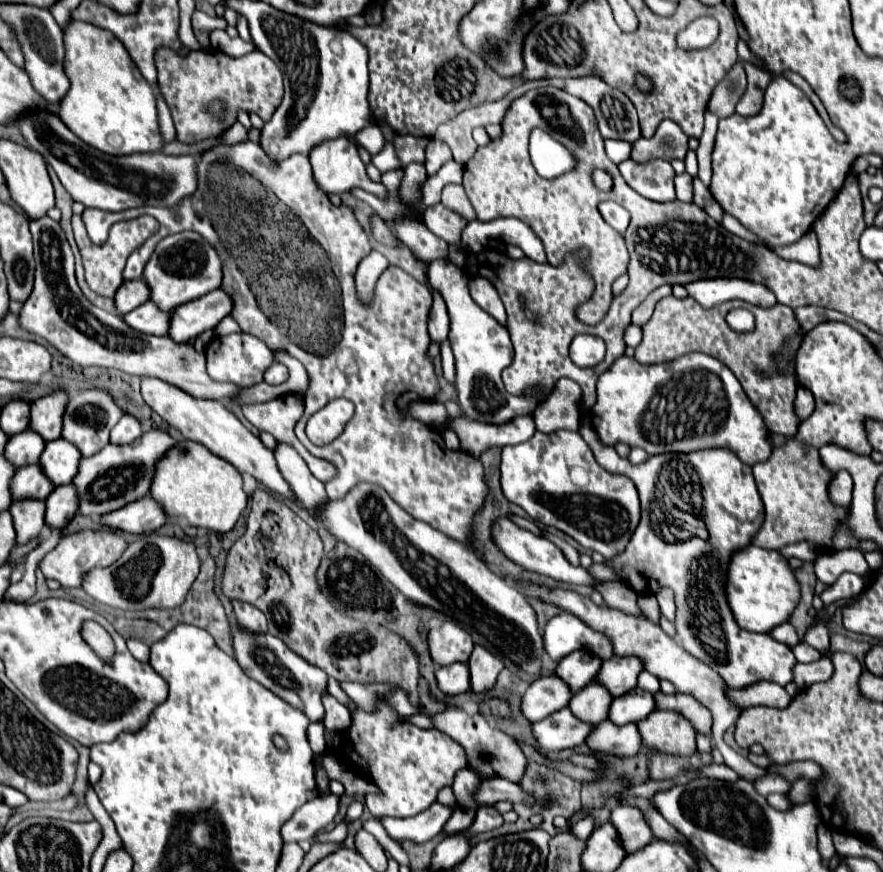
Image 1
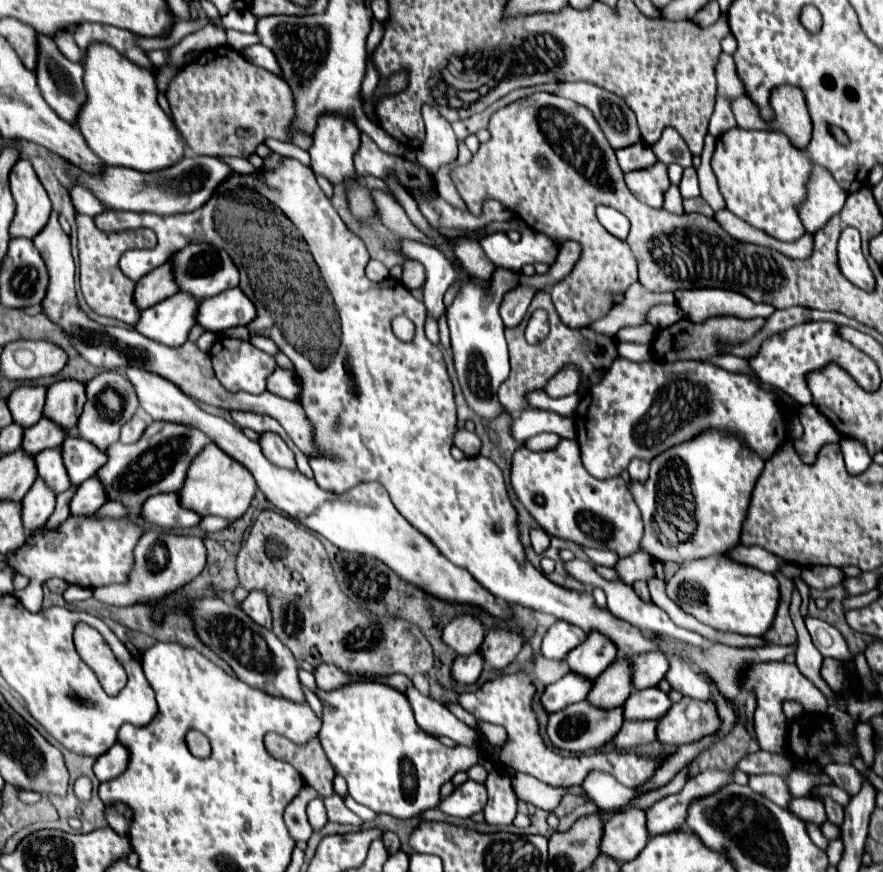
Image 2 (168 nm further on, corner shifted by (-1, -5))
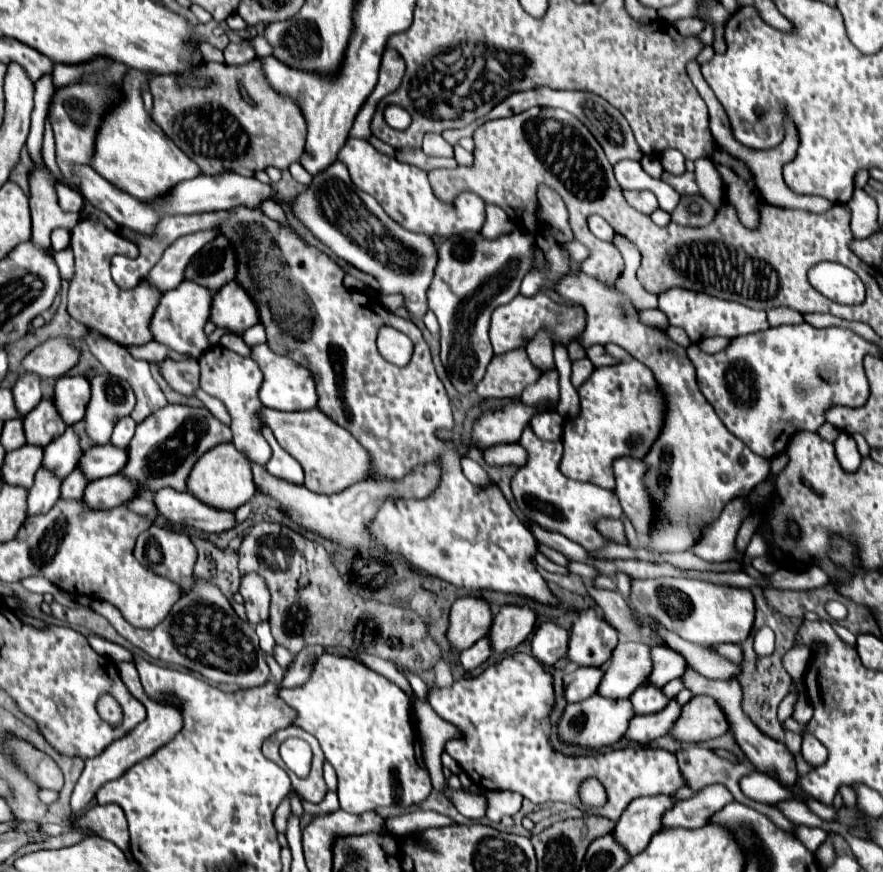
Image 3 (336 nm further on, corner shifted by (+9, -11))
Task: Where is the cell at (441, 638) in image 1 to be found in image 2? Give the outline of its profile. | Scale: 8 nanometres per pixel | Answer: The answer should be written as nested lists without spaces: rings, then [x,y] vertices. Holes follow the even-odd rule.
[[[457,616],[443,628],[441,640],[445,646],[455,650],[457,656],[469,656],[479,650],[483,636],[485,636],[485,630],[477,618]]]

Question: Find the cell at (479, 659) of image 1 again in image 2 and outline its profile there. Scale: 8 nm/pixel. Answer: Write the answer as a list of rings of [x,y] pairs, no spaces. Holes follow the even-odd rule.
[[[489,630],[481,644],[481,656],[493,670],[503,670],[521,650],[523,636],[507,630]]]

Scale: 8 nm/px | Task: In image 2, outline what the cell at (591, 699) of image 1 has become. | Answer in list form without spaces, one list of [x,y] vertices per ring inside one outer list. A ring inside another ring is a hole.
[[[617,658],[607,668],[607,672],[603,672],[593,682],[593,688],[585,700],[591,700],[591,704],[595,704],[595,708],[617,708],[623,704],[623,700],[627,700],[627,696],[631,696],[631,658],[623,658],[623,660]]]

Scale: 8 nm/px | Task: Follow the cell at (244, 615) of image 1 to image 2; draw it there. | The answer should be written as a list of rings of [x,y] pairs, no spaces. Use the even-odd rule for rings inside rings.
[[[249,592],[249,596],[241,602],[243,612],[247,612],[247,616],[251,616],[251,620],[255,620],[259,626],[263,628],[271,628],[271,612],[269,612],[269,604],[267,604],[267,596],[263,592]]]

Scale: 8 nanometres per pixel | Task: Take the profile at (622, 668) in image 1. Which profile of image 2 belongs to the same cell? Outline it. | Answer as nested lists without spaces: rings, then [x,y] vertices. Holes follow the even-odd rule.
[[[645,652],[633,658],[631,668],[631,686],[633,690],[643,690],[657,686],[657,682],[665,676],[669,664],[663,652]]]

